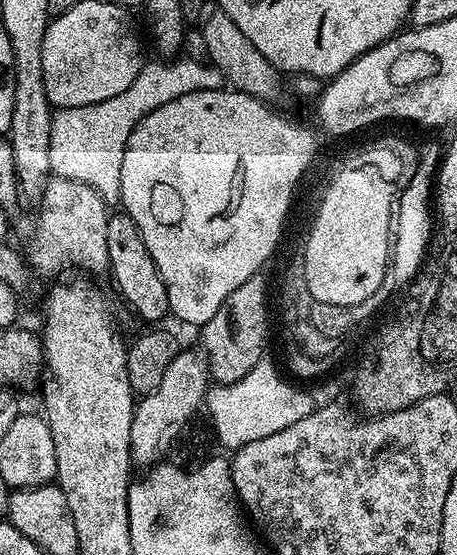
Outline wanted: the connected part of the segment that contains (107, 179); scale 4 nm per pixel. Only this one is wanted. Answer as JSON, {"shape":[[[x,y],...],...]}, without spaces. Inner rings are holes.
{"shape":[[[187,55],[177,59],[147,60],[140,75],[120,95],[104,99],[104,103],[92,103],[88,107],[59,109],[50,118],[52,135],[48,147],[50,172],[53,176],[72,179],[87,185],[100,195],[107,206],[114,207],[120,201],[120,167],[124,167],[124,151],[132,131],[156,107],[180,99],[192,91],[208,91],[223,88],[222,73],[213,65],[194,62]],[[178,60],[179,61],[174,61]]]}

